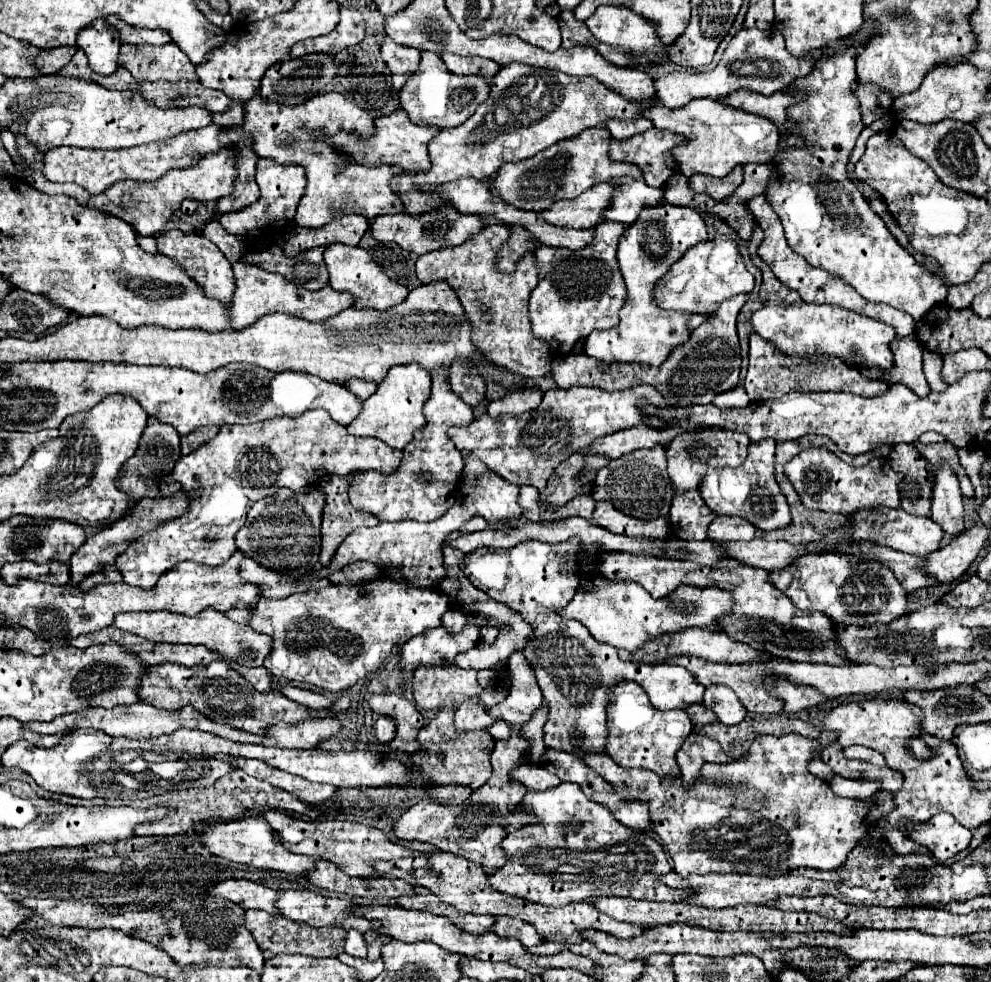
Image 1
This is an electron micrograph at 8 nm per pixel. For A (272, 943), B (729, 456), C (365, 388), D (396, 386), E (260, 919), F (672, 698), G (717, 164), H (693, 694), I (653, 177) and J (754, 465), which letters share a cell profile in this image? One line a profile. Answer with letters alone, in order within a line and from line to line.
A E
B
C
D
F H
G
I
J

